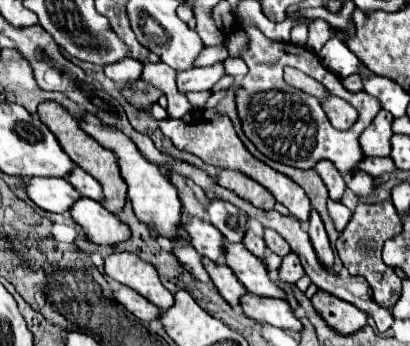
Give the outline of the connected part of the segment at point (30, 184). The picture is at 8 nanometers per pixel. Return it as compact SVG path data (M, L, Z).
M30 177L26 179L26 193L40 209L60 215L68 215L70 203L80 199L78 191L74 191L68 181L58 177Z

